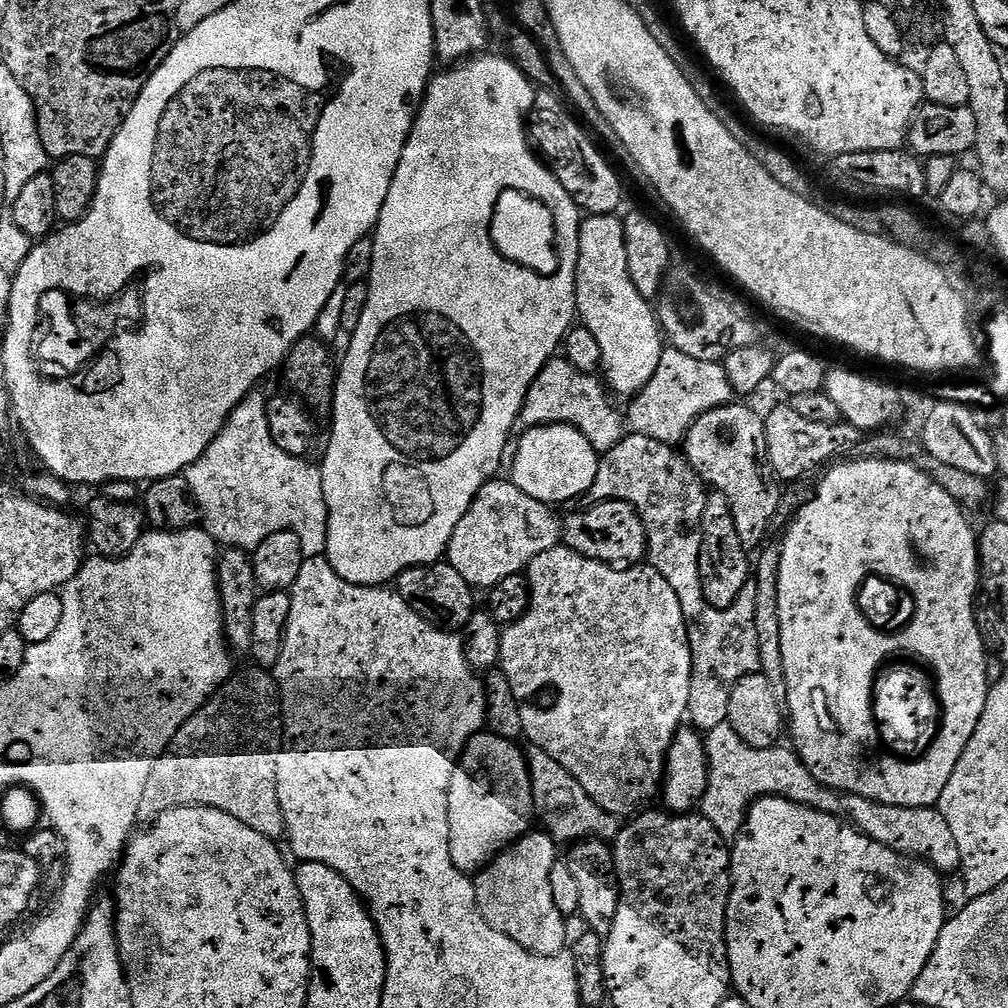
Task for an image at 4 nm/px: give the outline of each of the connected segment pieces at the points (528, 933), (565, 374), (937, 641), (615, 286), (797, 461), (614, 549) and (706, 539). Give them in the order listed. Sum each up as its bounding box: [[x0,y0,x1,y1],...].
[[474,830,569,956],[516,358,626,454],[778,458,990,808],[576,215,666,398],[764,406,862,482],[562,500,648,566],[699,491,752,609]]

